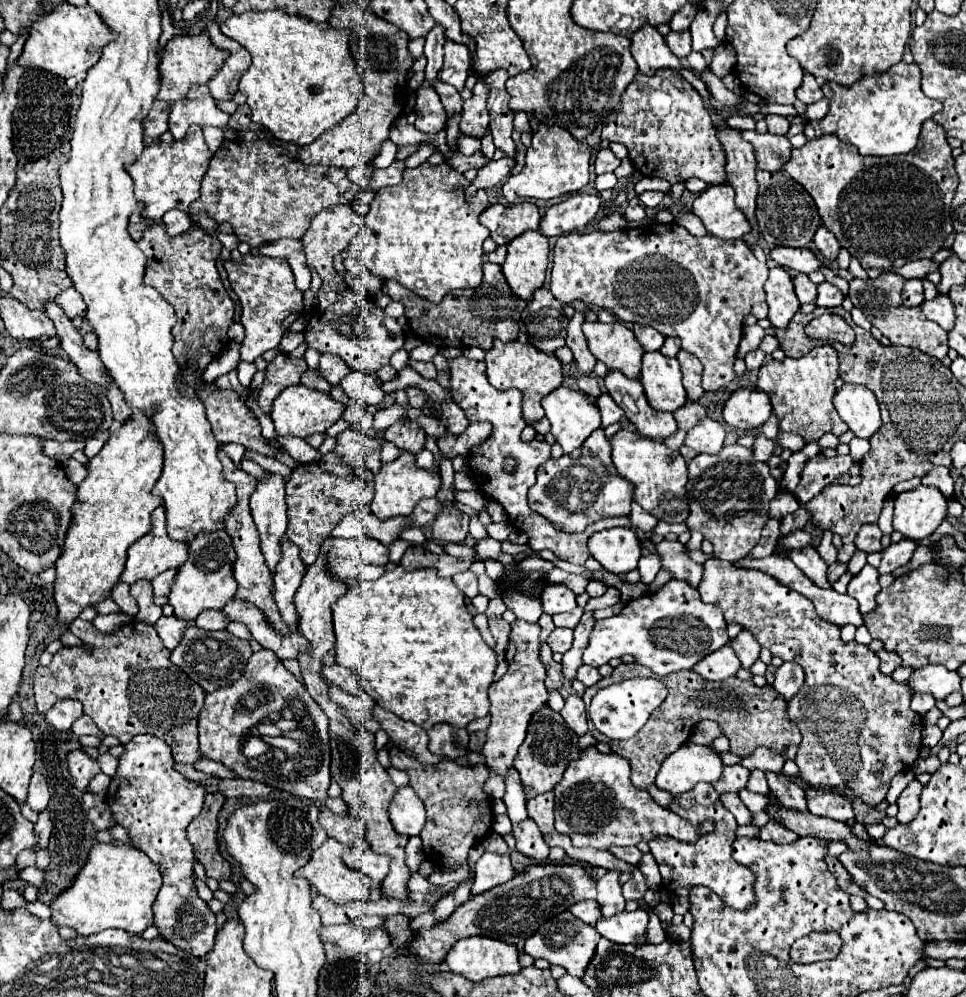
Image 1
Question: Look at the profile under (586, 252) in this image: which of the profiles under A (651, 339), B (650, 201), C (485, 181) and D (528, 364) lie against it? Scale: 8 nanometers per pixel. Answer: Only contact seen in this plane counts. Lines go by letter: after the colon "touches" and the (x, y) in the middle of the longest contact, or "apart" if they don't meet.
A: touches (650, 326)
B: apart
C: apart
D: apart

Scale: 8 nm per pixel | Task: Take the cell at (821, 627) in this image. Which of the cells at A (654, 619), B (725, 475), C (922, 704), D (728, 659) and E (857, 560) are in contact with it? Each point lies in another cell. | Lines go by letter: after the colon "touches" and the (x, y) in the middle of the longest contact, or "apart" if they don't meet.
A: touches (712, 603)
B: touches (723, 560)
C: touches (912, 709)
D: apart
E: apart

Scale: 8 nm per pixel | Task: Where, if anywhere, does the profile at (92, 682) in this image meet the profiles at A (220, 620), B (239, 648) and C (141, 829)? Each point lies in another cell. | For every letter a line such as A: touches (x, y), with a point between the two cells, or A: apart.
A: apart
B: touches (185, 673)
C: touches (157, 737)

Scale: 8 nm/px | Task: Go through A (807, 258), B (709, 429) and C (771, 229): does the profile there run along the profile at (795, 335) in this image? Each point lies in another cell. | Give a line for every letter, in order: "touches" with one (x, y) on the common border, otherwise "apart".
A: apart
B: apart
C: apart

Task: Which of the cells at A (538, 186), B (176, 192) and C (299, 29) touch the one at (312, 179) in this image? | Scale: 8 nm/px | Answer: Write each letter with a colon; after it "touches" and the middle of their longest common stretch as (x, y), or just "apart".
A: apart
B: touches (200, 184)
C: touches (274, 139)

